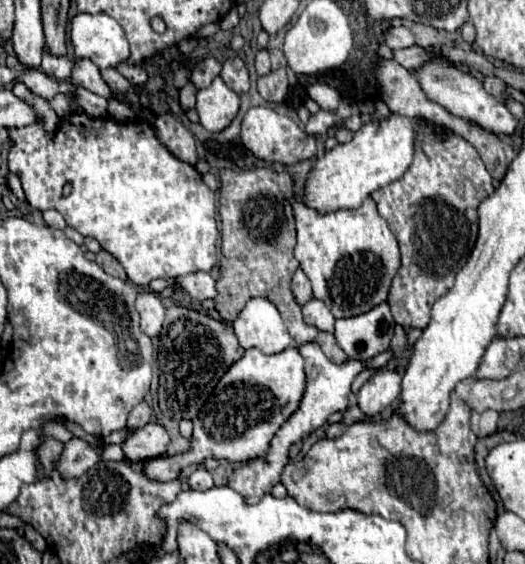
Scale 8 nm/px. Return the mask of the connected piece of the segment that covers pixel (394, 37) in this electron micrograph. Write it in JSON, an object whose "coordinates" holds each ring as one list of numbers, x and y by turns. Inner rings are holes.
{"coordinates":[[391,27,385,33,385,45,391,49,405,49,415,45,415,35,405,27]]}

